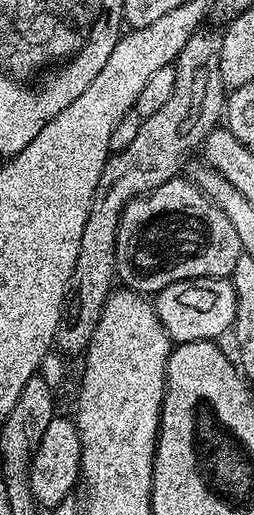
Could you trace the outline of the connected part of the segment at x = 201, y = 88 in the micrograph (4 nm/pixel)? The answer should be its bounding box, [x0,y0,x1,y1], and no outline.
[54,29,226,356]

